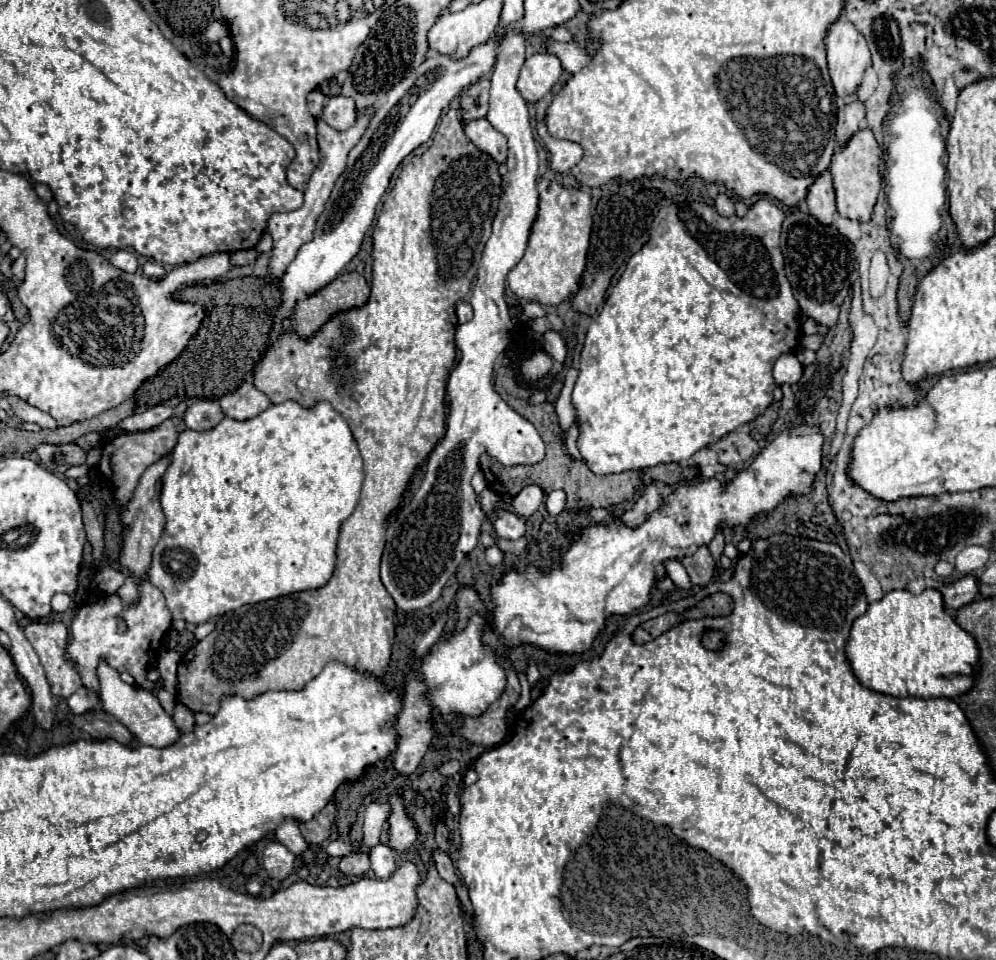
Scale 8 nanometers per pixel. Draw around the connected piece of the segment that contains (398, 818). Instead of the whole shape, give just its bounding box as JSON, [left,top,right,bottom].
[378,797,418,851]

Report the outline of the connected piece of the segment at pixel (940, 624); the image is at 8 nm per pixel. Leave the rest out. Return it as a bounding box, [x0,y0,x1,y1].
[846,589,978,699]

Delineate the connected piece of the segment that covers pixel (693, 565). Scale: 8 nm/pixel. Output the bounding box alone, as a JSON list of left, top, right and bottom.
[682,547,716,587]

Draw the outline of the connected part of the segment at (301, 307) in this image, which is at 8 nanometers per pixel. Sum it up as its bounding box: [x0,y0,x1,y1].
[294,273,370,339]

